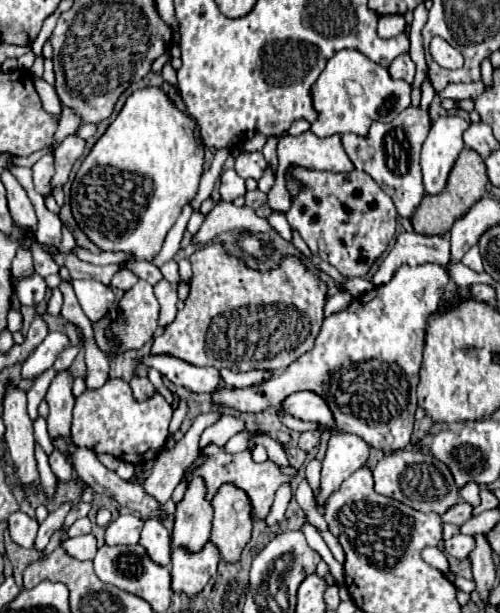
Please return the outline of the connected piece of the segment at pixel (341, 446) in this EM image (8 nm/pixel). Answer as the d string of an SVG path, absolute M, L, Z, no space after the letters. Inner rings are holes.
M337 427L331 429L327 455L323 459L323 471L321 471L321 495L317 503L323 507L323 501L339 489L339 485L355 473L359 467L367 463L369 457L369 445L353 433L339 431Z

